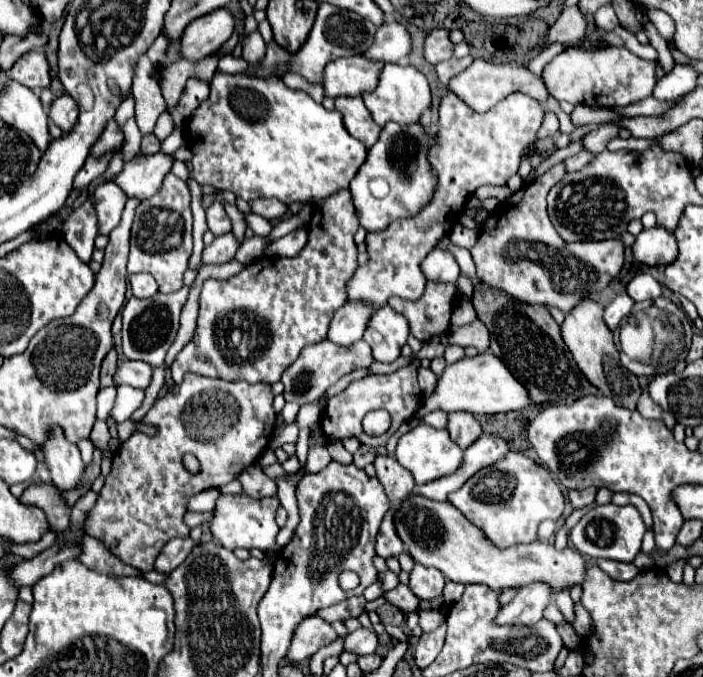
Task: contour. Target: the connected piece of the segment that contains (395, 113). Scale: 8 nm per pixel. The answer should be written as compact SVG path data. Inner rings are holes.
M386 64L382 68L378 86L372 92L362 92L364 104L370 110L372 118L376 124L384 126L386 122L400 122L400 124L408 124L408 122L416 122L420 120L422 112L426 108L430 108L430 86L426 76L414 68L414 66L398 66L398 64Z

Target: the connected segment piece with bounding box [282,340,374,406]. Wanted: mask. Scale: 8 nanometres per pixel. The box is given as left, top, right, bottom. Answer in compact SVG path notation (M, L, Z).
M322 340L318 344L306 346L296 362L282 374L282 384L284 384L284 398L286 402L296 402L296 404L308 404L318 400L332 384L336 384L344 374L350 374L358 368L366 368L374 362L372 352L364 340L352 344L352 346L340 346L332 344L330 340Z

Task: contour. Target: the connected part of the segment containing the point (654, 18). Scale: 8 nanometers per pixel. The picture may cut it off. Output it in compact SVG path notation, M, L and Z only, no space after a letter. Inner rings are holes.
M649 10L647 16L657 29L660 36L665 40L673 37L675 33L675 24L672 18L661 10Z

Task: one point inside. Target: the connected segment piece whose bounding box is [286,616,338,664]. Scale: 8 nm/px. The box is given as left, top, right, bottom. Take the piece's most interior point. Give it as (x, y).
(314, 632)

